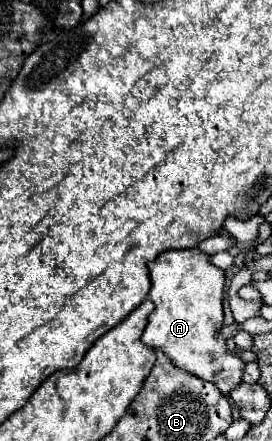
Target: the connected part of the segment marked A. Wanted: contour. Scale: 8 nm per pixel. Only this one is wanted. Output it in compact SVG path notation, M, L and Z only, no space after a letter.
M198 248L162 252L156 260L148 262L148 270L150 270L150 282L152 282L148 298L154 302L156 308L148 316L148 326L142 334L142 342L154 350L164 350L174 360L176 366L196 374L202 380L214 382L224 396L230 396L230 392L242 384L242 370L246 362L234 356L226 348L226 340L220 334L224 324L224 310L222 310L224 280L226 280L224 270L216 268L210 262L210 256L206 252L200 252Z

